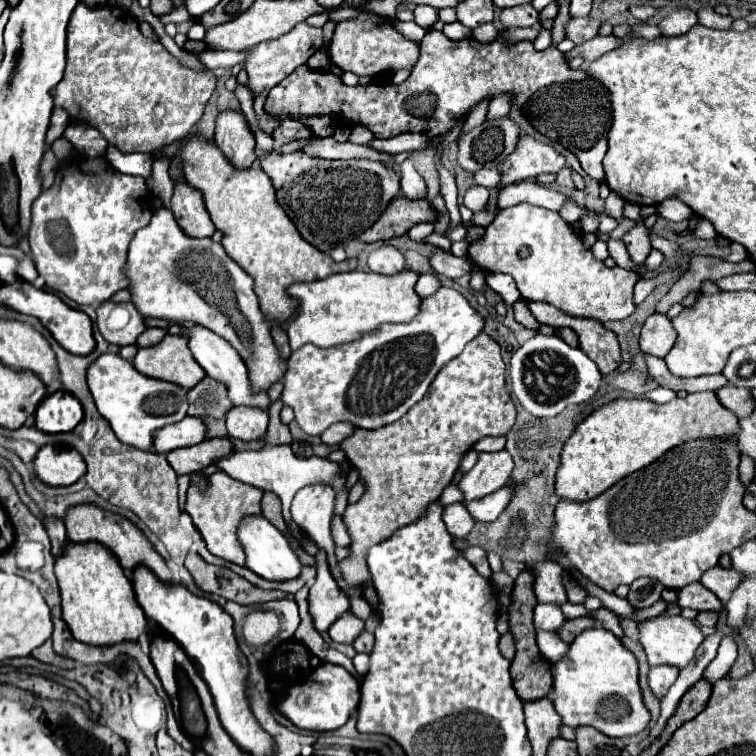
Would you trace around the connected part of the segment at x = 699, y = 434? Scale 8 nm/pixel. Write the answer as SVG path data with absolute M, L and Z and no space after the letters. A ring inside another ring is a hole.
M714 392L688 394L686 398L674 398L666 404L652 404L642 398L618 398L588 414L564 442L554 490L564 500L592 500L624 476L652 464L688 440L720 438L736 442L738 434L738 418L720 406Z

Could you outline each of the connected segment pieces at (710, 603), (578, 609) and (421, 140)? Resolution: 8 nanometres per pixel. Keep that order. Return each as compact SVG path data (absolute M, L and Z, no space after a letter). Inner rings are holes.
M692 582L684 588L680 588L676 594L678 594L676 604L680 608L692 608L698 612L704 612L704 610L720 612L722 610L722 602L708 588L704 588L700 582Z
M566 602L560 606L562 608L562 614L566 618L578 618L578 616L586 616L588 610L584 608L584 604L572 604L572 602Z
M400 134L396 138L374 138L370 142L370 146L378 152L386 152L386 154L400 154L406 150L426 150L428 146L428 138L424 138L424 134Z

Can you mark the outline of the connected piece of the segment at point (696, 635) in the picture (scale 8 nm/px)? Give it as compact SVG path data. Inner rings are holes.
M662 614L662 616L658 616L650 622L642 622L638 628L640 628L640 644L644 646L644 652L646 652L646 658L648 658L650 666L670 664L670 666L676 666L678 670L682 670L692 662L698 646L704 640L704 634L696 626L696 622L688 620L688 618L682 618L682 616Z

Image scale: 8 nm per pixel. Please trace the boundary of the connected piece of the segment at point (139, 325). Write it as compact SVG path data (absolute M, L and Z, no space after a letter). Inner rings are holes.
M110 302L100 304L98 310L96 310L96 314L98 314L96 324L98 324L100 334L104 336L106 342L116 344L116 346L128 346L128 344L134 344L136 338L146 330L144 318L142 318L140 312L136 310L136 306L134 306L132 302L128 302L128 304L124 304L124 308L130 312L130 322L128 322L122 330L112 330L112 332L110 332L108 326L106 326L106 318L108 318L108 314L110 314Z

